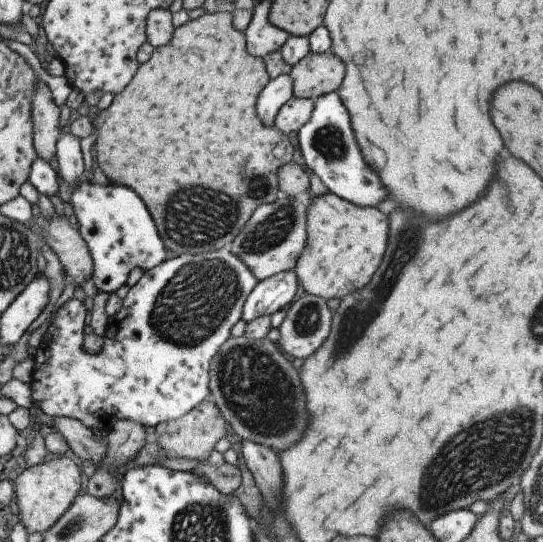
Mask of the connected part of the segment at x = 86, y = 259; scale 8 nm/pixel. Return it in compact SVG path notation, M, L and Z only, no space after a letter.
M55 213L53 221L48 223L42 215L33 217L30 228L38 235L45 236L49 247L59 256L60 262L69 277L81 287L94 272L93 258L79 230L73 229L64 215L60 219Z

